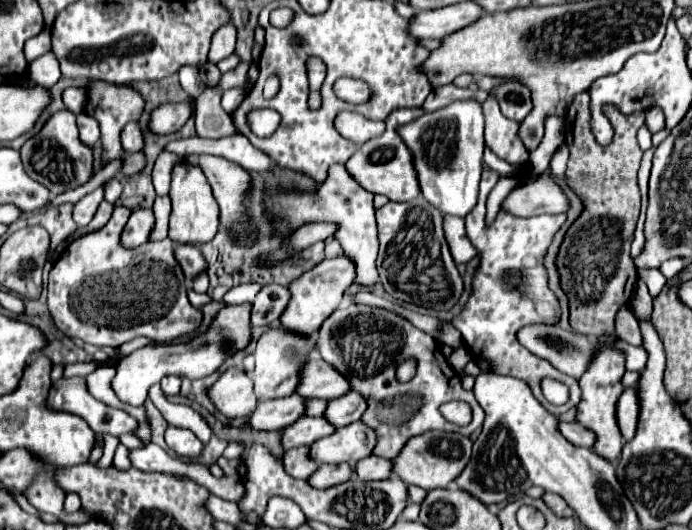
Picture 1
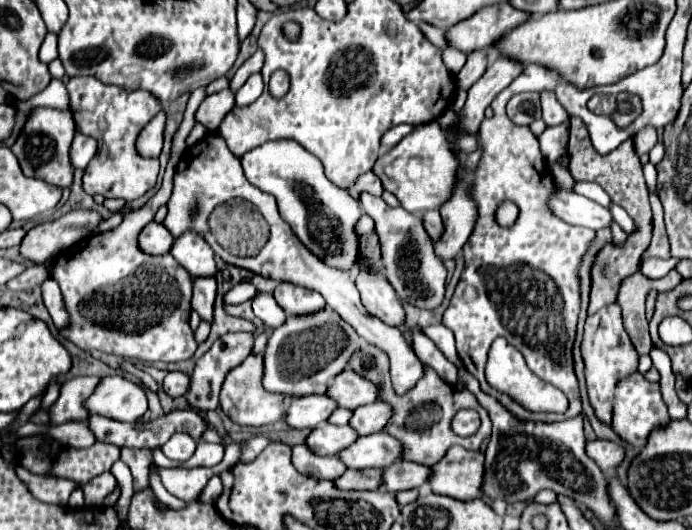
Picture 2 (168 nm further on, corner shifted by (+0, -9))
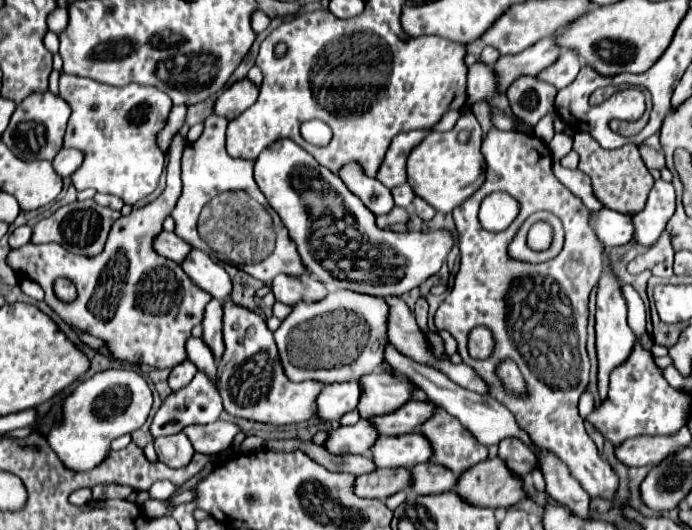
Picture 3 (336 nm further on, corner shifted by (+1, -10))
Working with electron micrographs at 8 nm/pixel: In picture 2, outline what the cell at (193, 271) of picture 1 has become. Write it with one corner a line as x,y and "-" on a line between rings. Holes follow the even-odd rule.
194,278
194,294
192,294
192,308
204,320
212,320
212,304
216,296
216,280
214,278

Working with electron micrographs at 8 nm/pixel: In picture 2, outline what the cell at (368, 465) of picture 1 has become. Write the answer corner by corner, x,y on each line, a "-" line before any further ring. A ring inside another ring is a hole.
396,462
382,472
382,488
388,492
420,488
428,480
428,466
416,462

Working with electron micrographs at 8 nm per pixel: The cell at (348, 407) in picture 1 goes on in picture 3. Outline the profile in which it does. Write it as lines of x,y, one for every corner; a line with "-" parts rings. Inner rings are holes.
411,401
407,407
401,407
399,411
393,411
391,415
383,415
383,419
371,419
375,427
379,427
381,435
401,435
401,433
413,433
417,431
429,417
433,417
437,405
427,401

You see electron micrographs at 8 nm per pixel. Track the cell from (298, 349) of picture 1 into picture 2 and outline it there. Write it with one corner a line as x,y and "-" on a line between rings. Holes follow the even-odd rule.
326,308
320,314
312,314
312,318
286,318
286,322
274,328
268,338
262,386
268,392
284,394
288,398
324,394
328,382
346,368
356,346
360,346
360,336
352,326
344,324
334,310

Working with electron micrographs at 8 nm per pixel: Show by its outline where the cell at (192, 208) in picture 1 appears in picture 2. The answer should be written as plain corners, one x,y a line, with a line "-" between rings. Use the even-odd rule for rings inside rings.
186,230
180,238
176,238
170,254
192,276
214,276
216,274
214,252
208,246
208,242
194,230

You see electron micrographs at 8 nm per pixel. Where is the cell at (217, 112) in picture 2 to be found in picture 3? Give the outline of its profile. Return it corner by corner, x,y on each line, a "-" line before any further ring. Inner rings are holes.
241,79
223,91
223,95
215,103
215,113
231,121
239,117
245,109
249,109
257,101
257,97
259,87
249,79

